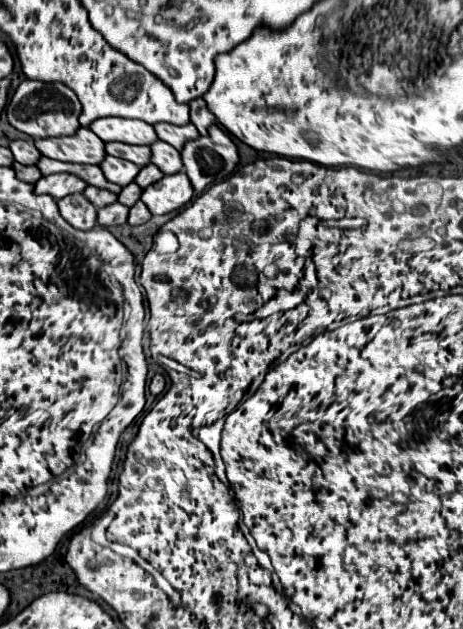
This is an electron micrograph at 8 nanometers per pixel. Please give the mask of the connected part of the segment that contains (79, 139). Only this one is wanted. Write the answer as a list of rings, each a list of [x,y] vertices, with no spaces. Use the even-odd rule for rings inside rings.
[[[79,128],[73,136],[35,140],[35,146],[43,156],[61,162],[99,164],[105,158],[103,140],[89,128]]]

